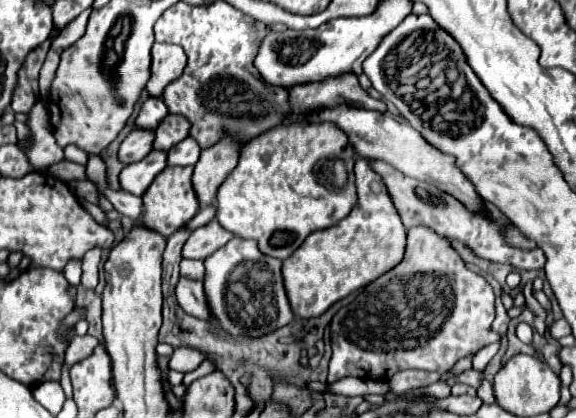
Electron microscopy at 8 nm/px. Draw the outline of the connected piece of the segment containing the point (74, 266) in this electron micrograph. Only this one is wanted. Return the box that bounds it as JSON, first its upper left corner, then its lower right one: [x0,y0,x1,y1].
[63,259,83,285]

